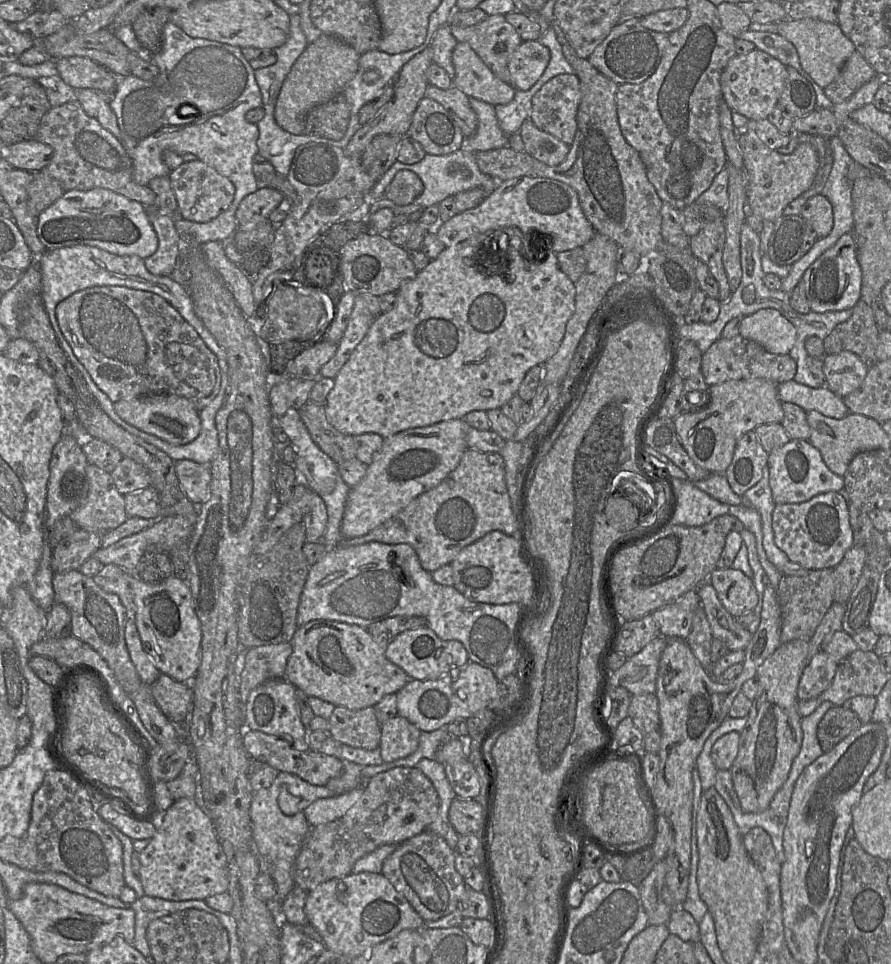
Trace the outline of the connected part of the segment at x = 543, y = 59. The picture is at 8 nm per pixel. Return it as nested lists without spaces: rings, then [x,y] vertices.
[[[539,40],[522,41],[508,62],[510,84],[527,91],[539,80],[550,61],[550,50]]]

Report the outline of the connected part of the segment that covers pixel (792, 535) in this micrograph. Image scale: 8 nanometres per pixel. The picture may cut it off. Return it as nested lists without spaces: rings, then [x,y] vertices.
[[[838,492],[822,493],[802,503],[776,504],[772,527],[777,547],[807,570],[834,569],[854,545],[849,509]]]

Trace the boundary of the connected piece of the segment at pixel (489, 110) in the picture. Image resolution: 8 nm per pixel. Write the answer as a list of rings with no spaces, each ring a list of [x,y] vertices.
[[[469,98],[469,102],[477,116],[478,125],[474,135],[463,136],[462,148],[480,152],[508,146],[509,138],[499,127],[494,106],[476,98]]]

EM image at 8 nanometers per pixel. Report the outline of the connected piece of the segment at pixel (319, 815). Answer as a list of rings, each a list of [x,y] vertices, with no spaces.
[[[363,787],[341,795],[318,799],[304,809],[304,815],[312,826],[326,824],[341,818],[362,796]]]

